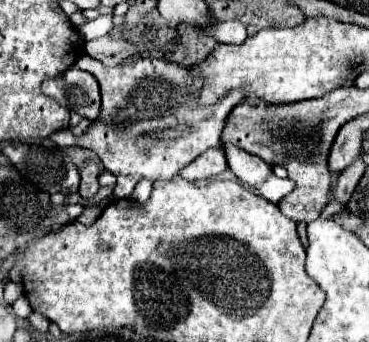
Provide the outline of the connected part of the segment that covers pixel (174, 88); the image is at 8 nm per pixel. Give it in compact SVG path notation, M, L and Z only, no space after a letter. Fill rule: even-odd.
M82 53L76 59L76 67L92 73L98 79L102 93L100 115L96 121L92 121L90 129L82 137L75 137L69 128L65 128L49 138L57 146L92 149L100 157L104 169L116 175L116 197L128 197L140 179L172 181L172 177L176 177L184 165L192 163L206 149L220 145L220 133L228 113L244 99L242 91L232 91L216 105L198 105L196 91L200 83L190 77L190 67L180 67L166 59L146 57L128 65L122 63L116 67L106 67L104 63ZM182 123L190 129L180 139L160 141L148 135ZM144 133L146 137L142 137Z

